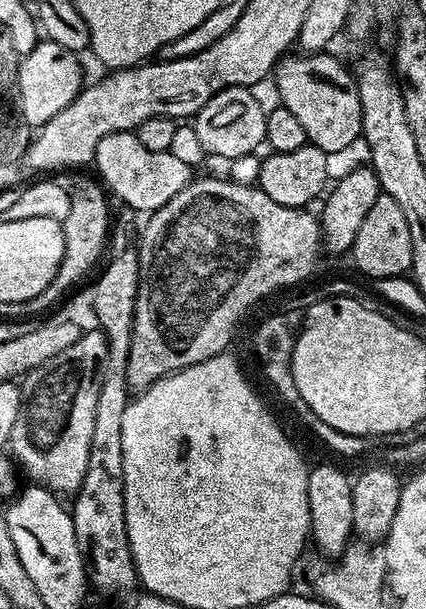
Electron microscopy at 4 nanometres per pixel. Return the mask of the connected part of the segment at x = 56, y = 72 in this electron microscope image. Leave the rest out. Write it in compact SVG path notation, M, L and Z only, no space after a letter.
M46 38L40 39L29 58L20 59L17 69L17 81L19 80L17 108L28 128L32 130L42 128L57 114L61 114L65 106L69 106L77 99L85 84L79 60L80 57L76 53L65 50Z

